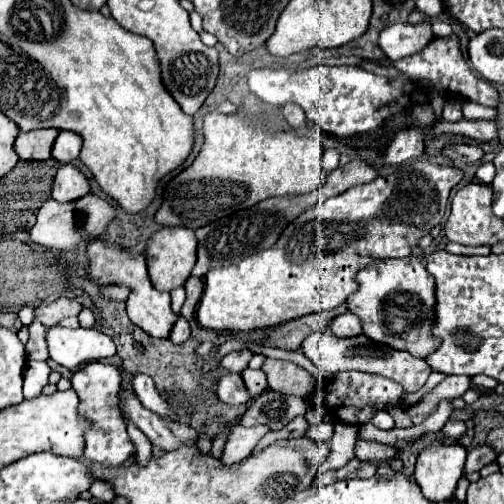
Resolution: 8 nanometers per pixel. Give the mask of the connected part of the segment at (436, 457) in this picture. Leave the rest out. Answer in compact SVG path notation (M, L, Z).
M432 443L416 461L414 481L432 503L448 501L454 495L458 479L464 475L466 449L458 443Z

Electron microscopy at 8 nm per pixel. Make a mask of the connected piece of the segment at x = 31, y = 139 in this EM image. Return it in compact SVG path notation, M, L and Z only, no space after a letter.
M36 129L20 133L16 137L14 149L22 161L44 161L50 159L56 135L58 135L56 129Z

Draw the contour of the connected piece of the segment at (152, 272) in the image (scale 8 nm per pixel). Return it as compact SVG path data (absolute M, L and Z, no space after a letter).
M164 227L148 239L144 255L152 285L158 291L172 291L176 287L182 287L190 277L190 271L196 263L196 235L188 227Z

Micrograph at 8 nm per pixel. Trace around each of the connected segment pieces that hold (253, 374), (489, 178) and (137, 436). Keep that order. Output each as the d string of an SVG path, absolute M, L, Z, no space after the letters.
M244 369L242 371L242 379L244 379L244 383L246 383L246 387L248 387L248 391L250 391L250 395L252 397L256 397L256 395L260 395L262 391L266 391L268 389L268 381L266 381L266 377L264 377L264 371L254 371L254 369Z
M484 163L478 167L478 173L476 173L476 179L484 185L490 185L494 181L494 175L496 175L496 169L494 169L494 163Z
M128 423L127 432L134 445L136 445L136 455L139 466L146 465L152 455L153 446L151 442L133 423Z

